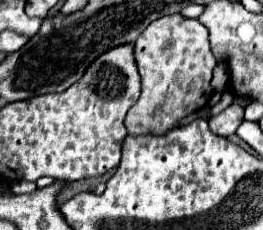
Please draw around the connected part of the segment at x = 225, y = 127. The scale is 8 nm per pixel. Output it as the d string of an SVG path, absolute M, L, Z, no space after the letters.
M232 103L228 109L224 109L220 115L214 115L208 123L216 135L230 137L236 133L238 125L244 121L244 107L238 103Z

